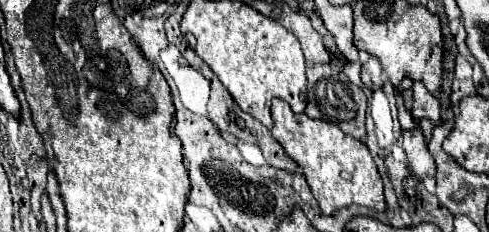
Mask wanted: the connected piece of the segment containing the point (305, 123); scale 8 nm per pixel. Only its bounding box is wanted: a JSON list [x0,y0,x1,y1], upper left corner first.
[271,99,385,215]

